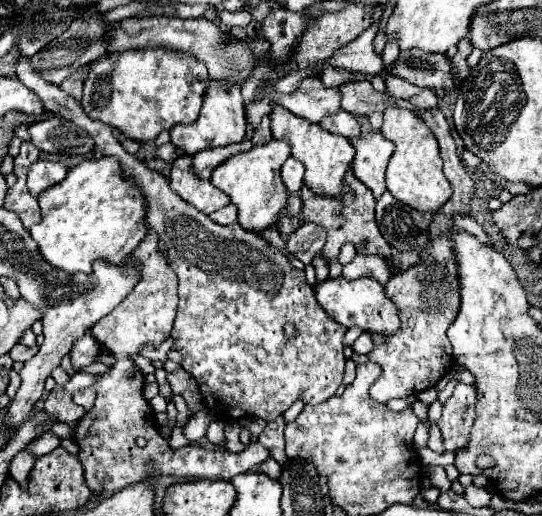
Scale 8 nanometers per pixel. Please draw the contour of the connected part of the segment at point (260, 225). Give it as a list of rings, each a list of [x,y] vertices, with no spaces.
[[[270,140],[262,146],[252,146],[244,154],[234,154],[226,158],[212,174],[212,184],[226,192],[238,208],[238,222],[250,232],[262,232],[264,228],[276,226],[280,210],[286,206],[288,192],[280,178],[280,168],[290,156],[290,146],[284,140]]]

